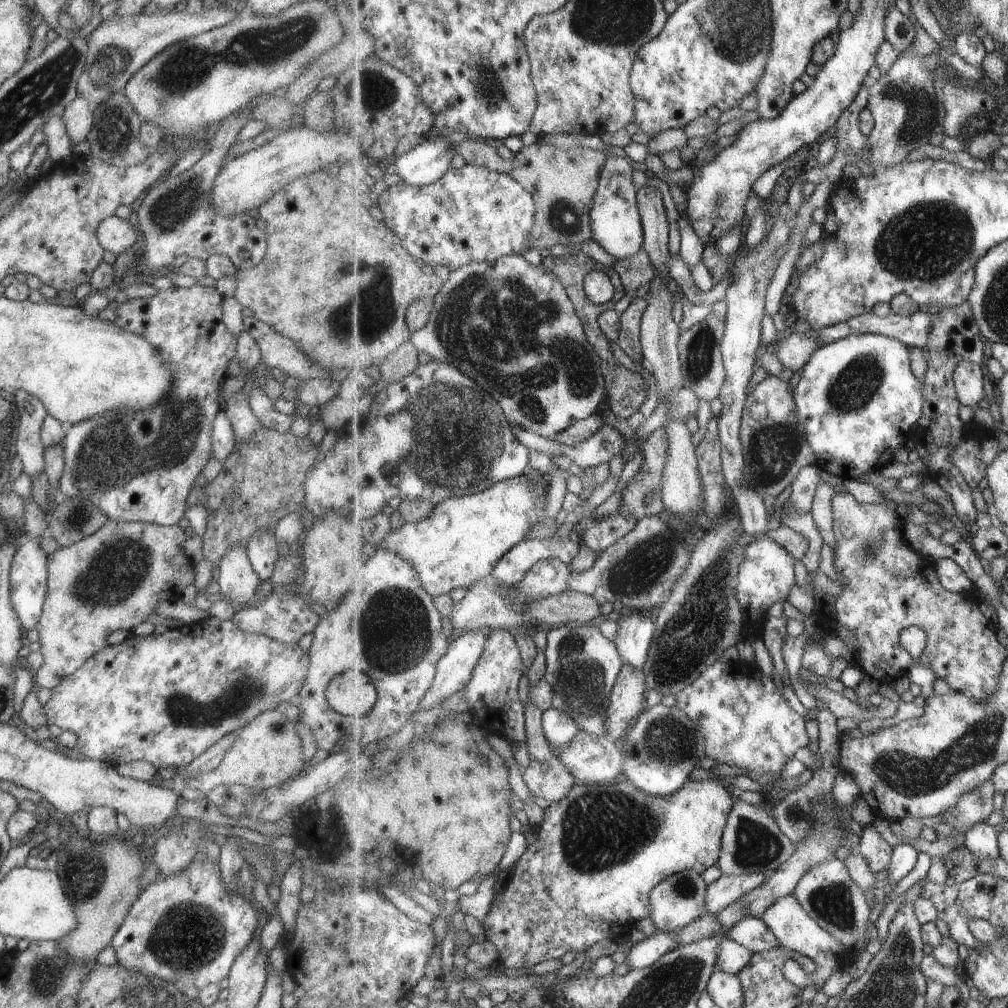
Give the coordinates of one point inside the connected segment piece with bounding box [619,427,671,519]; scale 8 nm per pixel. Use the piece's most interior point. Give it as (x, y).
(645, 496)

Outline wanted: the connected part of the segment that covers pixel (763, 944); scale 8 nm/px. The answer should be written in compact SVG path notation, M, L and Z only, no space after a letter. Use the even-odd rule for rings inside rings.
M748 917L731 930L730 938L747 946L754 954L780 948L780 938L763 917Z

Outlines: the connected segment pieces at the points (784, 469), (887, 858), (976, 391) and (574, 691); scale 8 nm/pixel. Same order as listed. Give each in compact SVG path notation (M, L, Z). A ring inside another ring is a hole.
M770 375L766 380L762 381L749 394L748 402L743 418L742 440L746 453L746 476L744 476L744 486L750 490L756 490L760 496L772 500L780 496L788 486L792 486L793 482L800 476L800 472L808 466L818 466L819 455L814 452L812 444L810 444L808 434L806 434L806 424L800 420L798 414L798 402L796 400L795 389L790 388L790 380L782 380L780 375ZM756 404L766 404L768 406L768 414L758 414L754 412Z
M869 826L862 834L860 852L870 862L870 870L874 874L889 870L892 864L895 846L892 846L876 826Z
M964 360L955 372L955 381L960 402L966 406L977 407L986 398L986 372L977 361Z
M599 625L555 626L548 634L545 654L545 678L556 690L554 707L568 712L582 726L582 730L596 736L608 736L608 710L625 665L616 641L606 638Z

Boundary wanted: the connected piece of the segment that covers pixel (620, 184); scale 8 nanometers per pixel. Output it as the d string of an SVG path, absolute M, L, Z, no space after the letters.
M628 156L625 158L610 157L604 167L601 185L591 214L593 238L618 259L632 258L642 252L646 240L634 172L636 172L634 164Z

